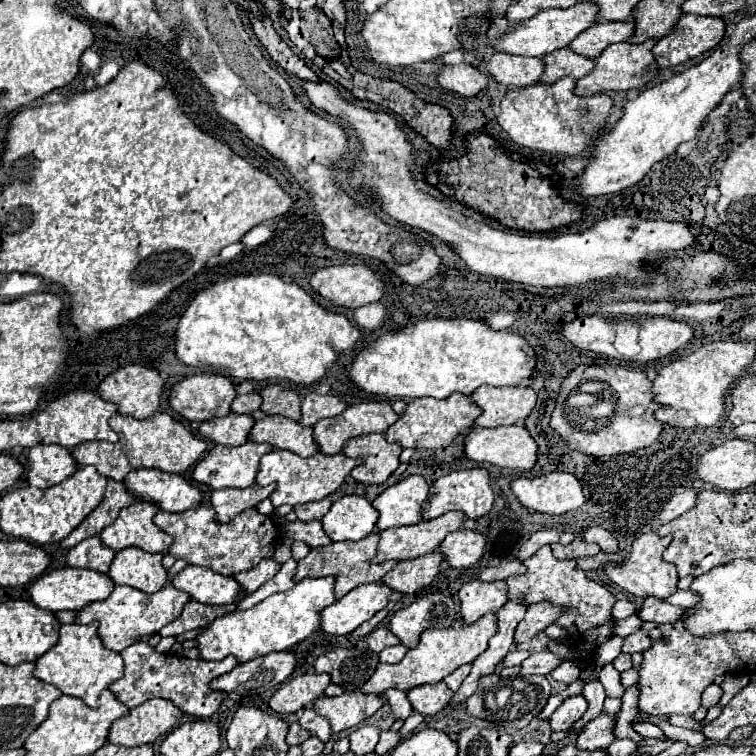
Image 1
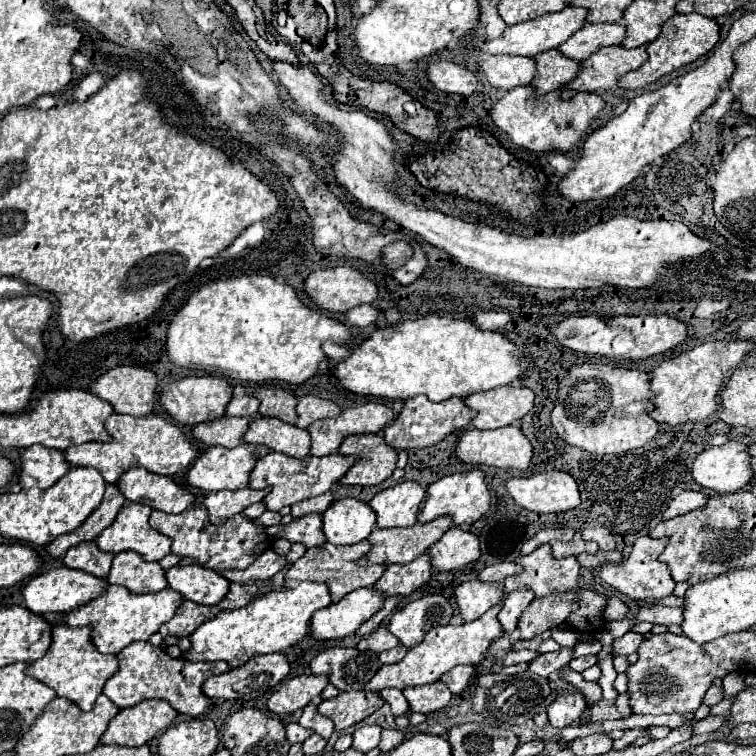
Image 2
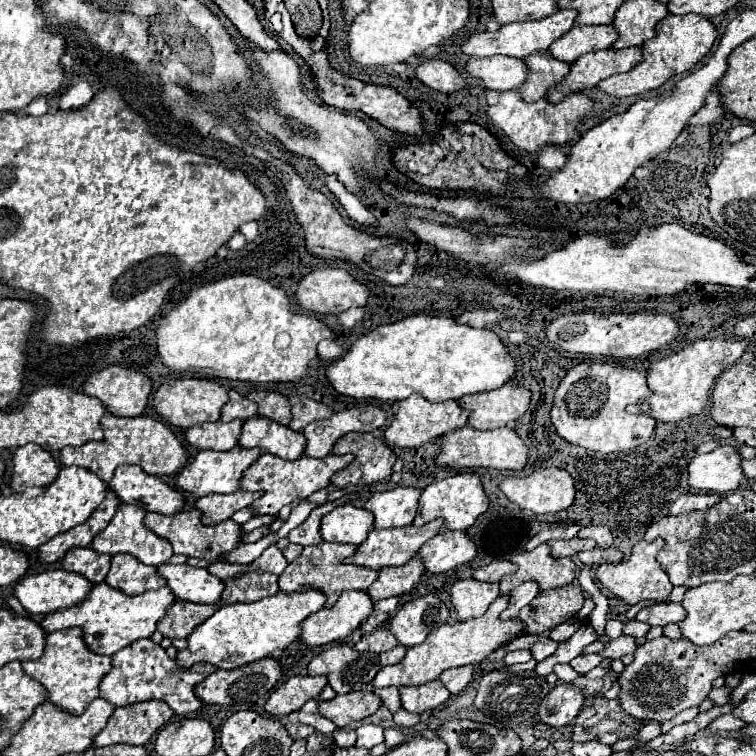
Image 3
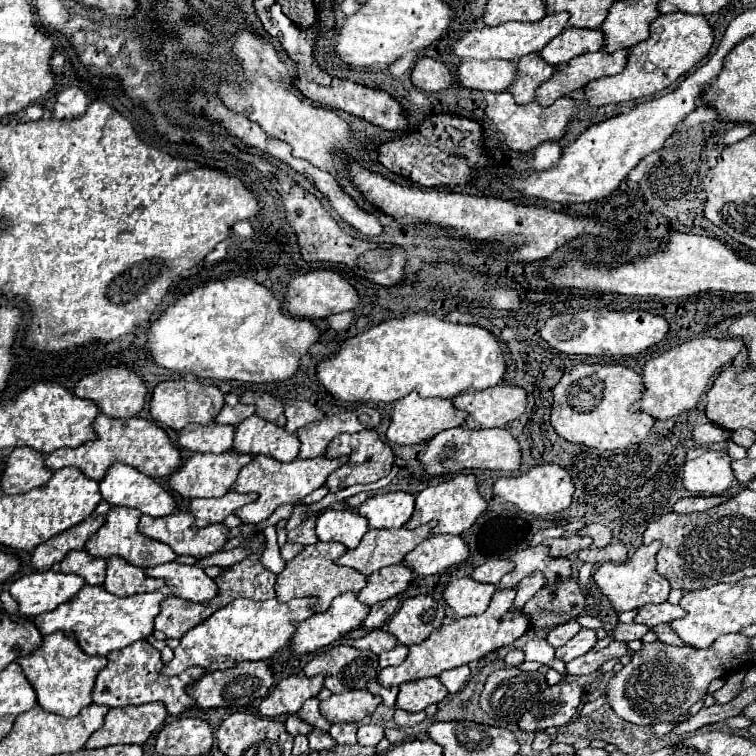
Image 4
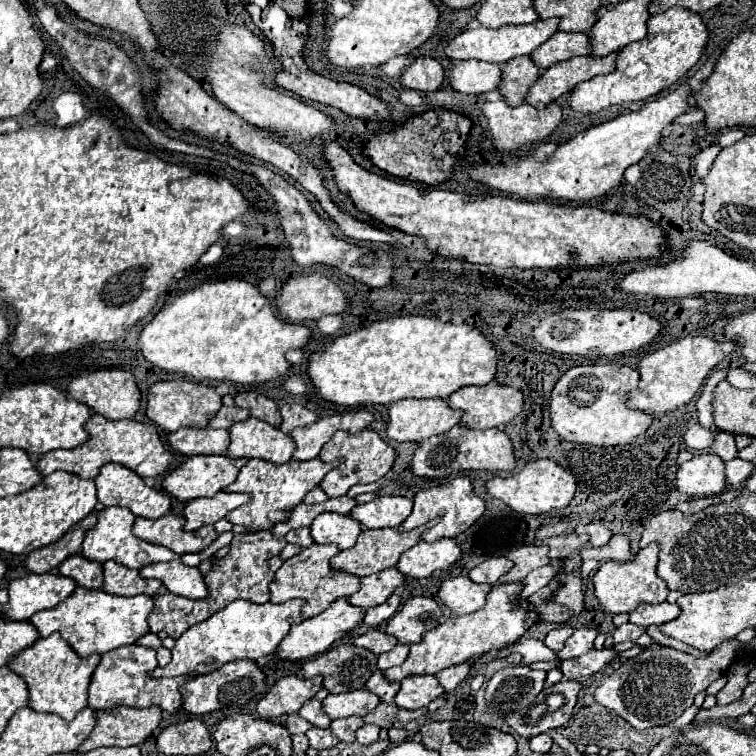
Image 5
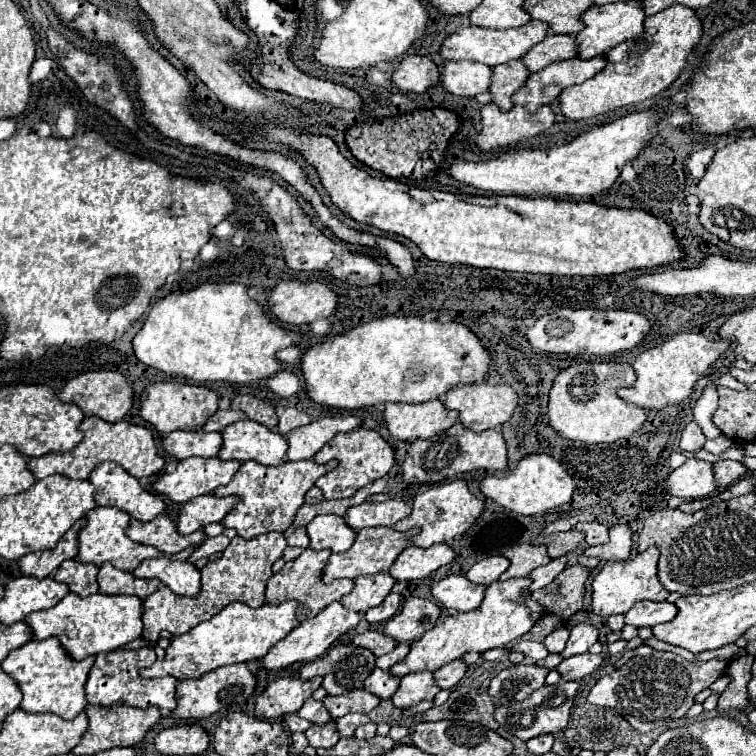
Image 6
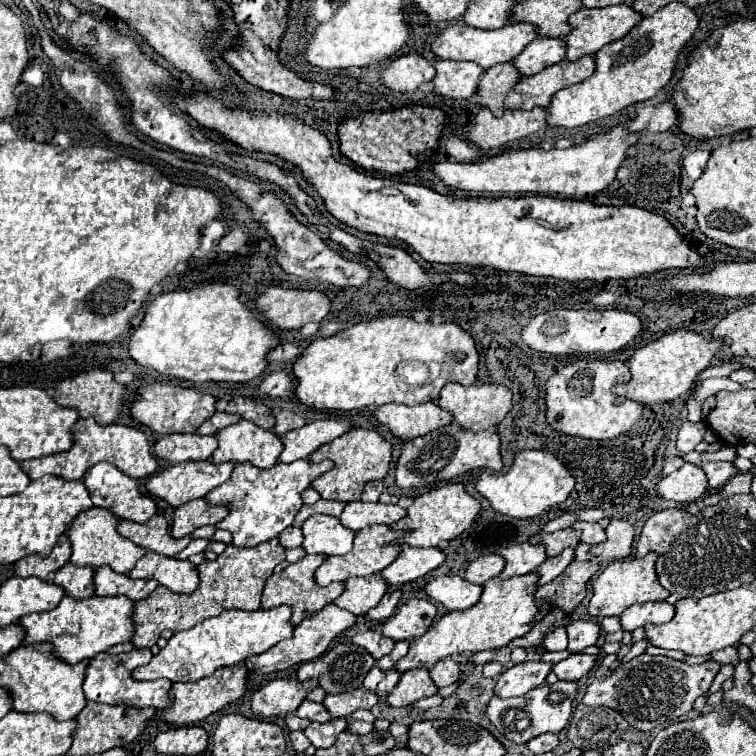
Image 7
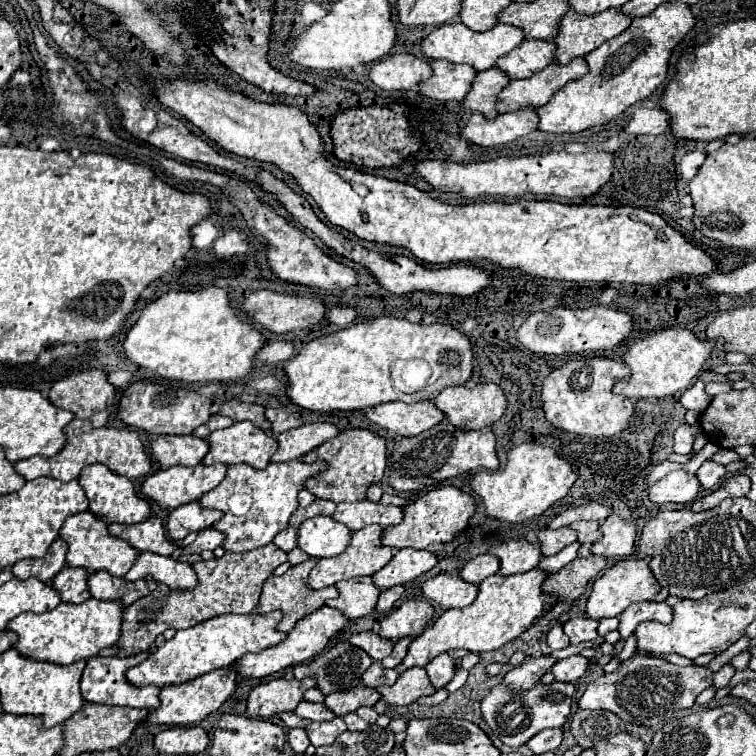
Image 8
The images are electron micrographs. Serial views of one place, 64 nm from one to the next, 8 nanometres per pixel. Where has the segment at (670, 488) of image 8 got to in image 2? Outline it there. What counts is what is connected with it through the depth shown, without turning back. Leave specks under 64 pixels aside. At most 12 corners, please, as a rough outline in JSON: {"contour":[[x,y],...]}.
{"contour":[[746,444],[704,450],[692,464],[698,486],[738,492],[754,480]]}

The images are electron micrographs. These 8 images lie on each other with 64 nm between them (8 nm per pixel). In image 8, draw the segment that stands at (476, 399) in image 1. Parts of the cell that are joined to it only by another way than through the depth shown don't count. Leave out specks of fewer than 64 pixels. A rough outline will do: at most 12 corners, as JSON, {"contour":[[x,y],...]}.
{"contour":[[496,384],[444,388],[434,406],[462,430],[506,410]]}

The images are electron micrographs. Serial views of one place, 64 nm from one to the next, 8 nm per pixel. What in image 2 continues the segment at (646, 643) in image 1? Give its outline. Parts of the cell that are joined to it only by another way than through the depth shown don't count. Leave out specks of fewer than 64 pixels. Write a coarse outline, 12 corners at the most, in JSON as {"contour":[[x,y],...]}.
{"contour":[[628,632],[612,642],[614,656],[634,654],[644,636]]}

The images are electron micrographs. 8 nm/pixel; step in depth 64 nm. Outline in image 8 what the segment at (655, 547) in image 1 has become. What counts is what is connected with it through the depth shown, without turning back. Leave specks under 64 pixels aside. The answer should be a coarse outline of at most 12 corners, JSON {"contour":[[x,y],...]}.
{"contour":[[628,558],[592,586],[588,618],[620,616],[632,602],[660,602],[648,560]]}

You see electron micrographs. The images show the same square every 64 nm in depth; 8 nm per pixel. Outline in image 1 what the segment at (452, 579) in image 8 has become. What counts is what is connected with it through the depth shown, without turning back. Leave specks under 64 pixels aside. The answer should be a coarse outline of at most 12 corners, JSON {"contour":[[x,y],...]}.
{"contour":[[470,580],[458,590],[464,622],[496,612],[508,584]]}

